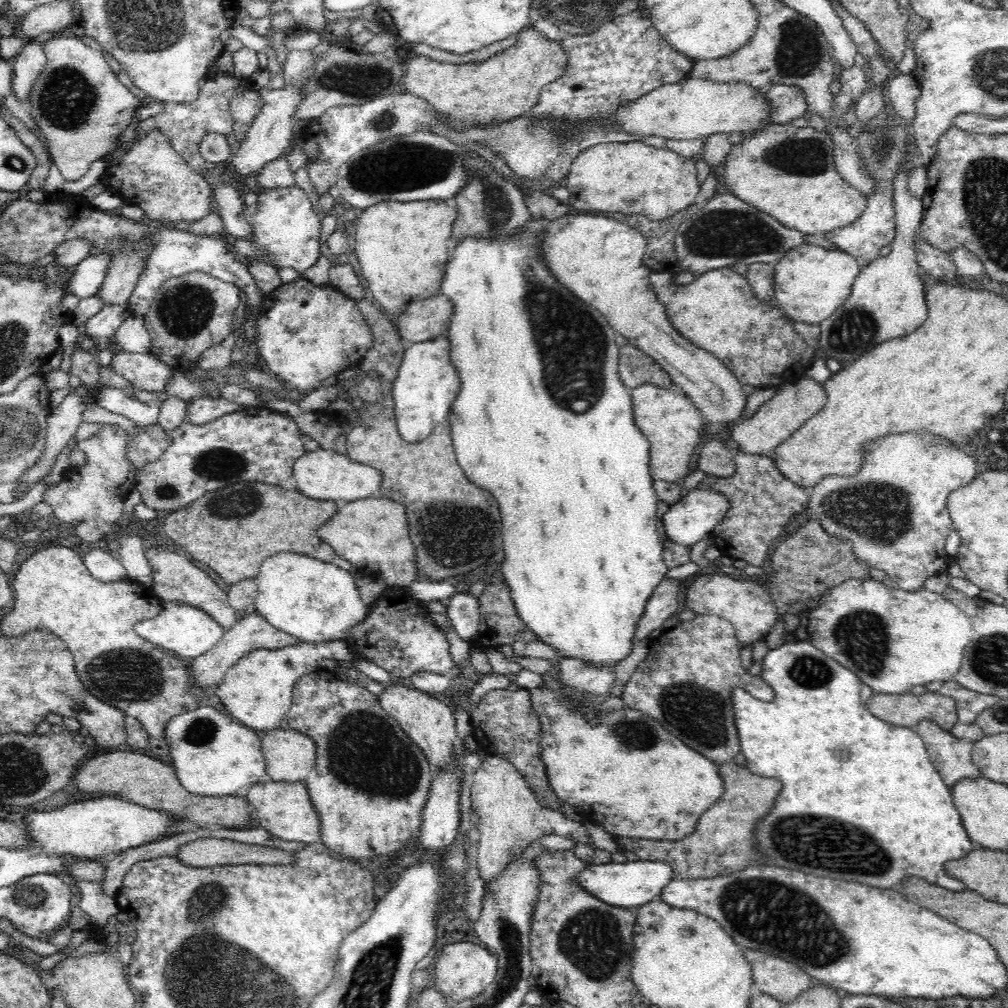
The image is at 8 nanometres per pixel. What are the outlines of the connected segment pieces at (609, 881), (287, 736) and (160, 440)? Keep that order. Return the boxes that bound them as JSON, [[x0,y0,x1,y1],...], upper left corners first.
[[576,859,674,910],[261,727,315,782],[126,422,170,469]]

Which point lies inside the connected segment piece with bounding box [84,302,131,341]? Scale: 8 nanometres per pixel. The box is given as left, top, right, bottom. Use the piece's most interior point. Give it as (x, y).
(104, 324)

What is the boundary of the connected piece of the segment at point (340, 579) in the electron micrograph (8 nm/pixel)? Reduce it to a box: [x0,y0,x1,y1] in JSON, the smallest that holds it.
[253,551,370,643]

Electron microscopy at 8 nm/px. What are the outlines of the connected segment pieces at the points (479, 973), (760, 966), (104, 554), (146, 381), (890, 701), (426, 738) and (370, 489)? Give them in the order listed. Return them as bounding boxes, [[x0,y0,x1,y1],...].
[[435,941,498,1002],[742,948,817,1004],[83,545,129,583],[110,351,176,392],[866,692,959,731],[379,682,458,772],[291,448,382,502]]

